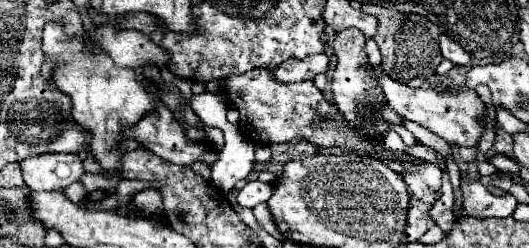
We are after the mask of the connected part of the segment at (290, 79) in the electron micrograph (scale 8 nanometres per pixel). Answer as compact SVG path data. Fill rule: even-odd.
M324 53L310 55L306 59L288 59L276 71L272 71L274 81L278 83L298 83L298 81L312 81L318 73L328 71L328 57Z

